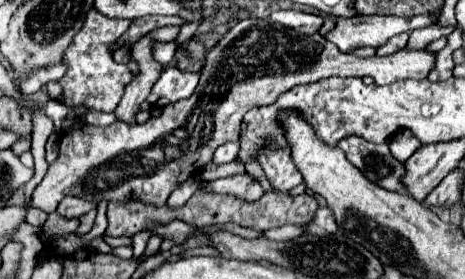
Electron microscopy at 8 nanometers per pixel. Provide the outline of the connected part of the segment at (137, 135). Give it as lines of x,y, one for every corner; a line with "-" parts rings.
250,17
238,21
206,55
200,83
190,99
166,105
158,117
150,117
142,125
116,121
108,127
96,127
76,121
70,133
60,133
58,159
48,167
46,177
34,189
28,205
52,213
66,195
84,197
94,203
102,199
142,199
144,203
164,205
178,183
212,161
220,145
238,141
242,117
250,109
272,105
282,93
296,85
328,77
370,75
378,85
400,79
426,79
434,63
436,53
416,49
400,49
382,59
360,59
352,53
340,53
334,43
318,33
294,33
270,19

